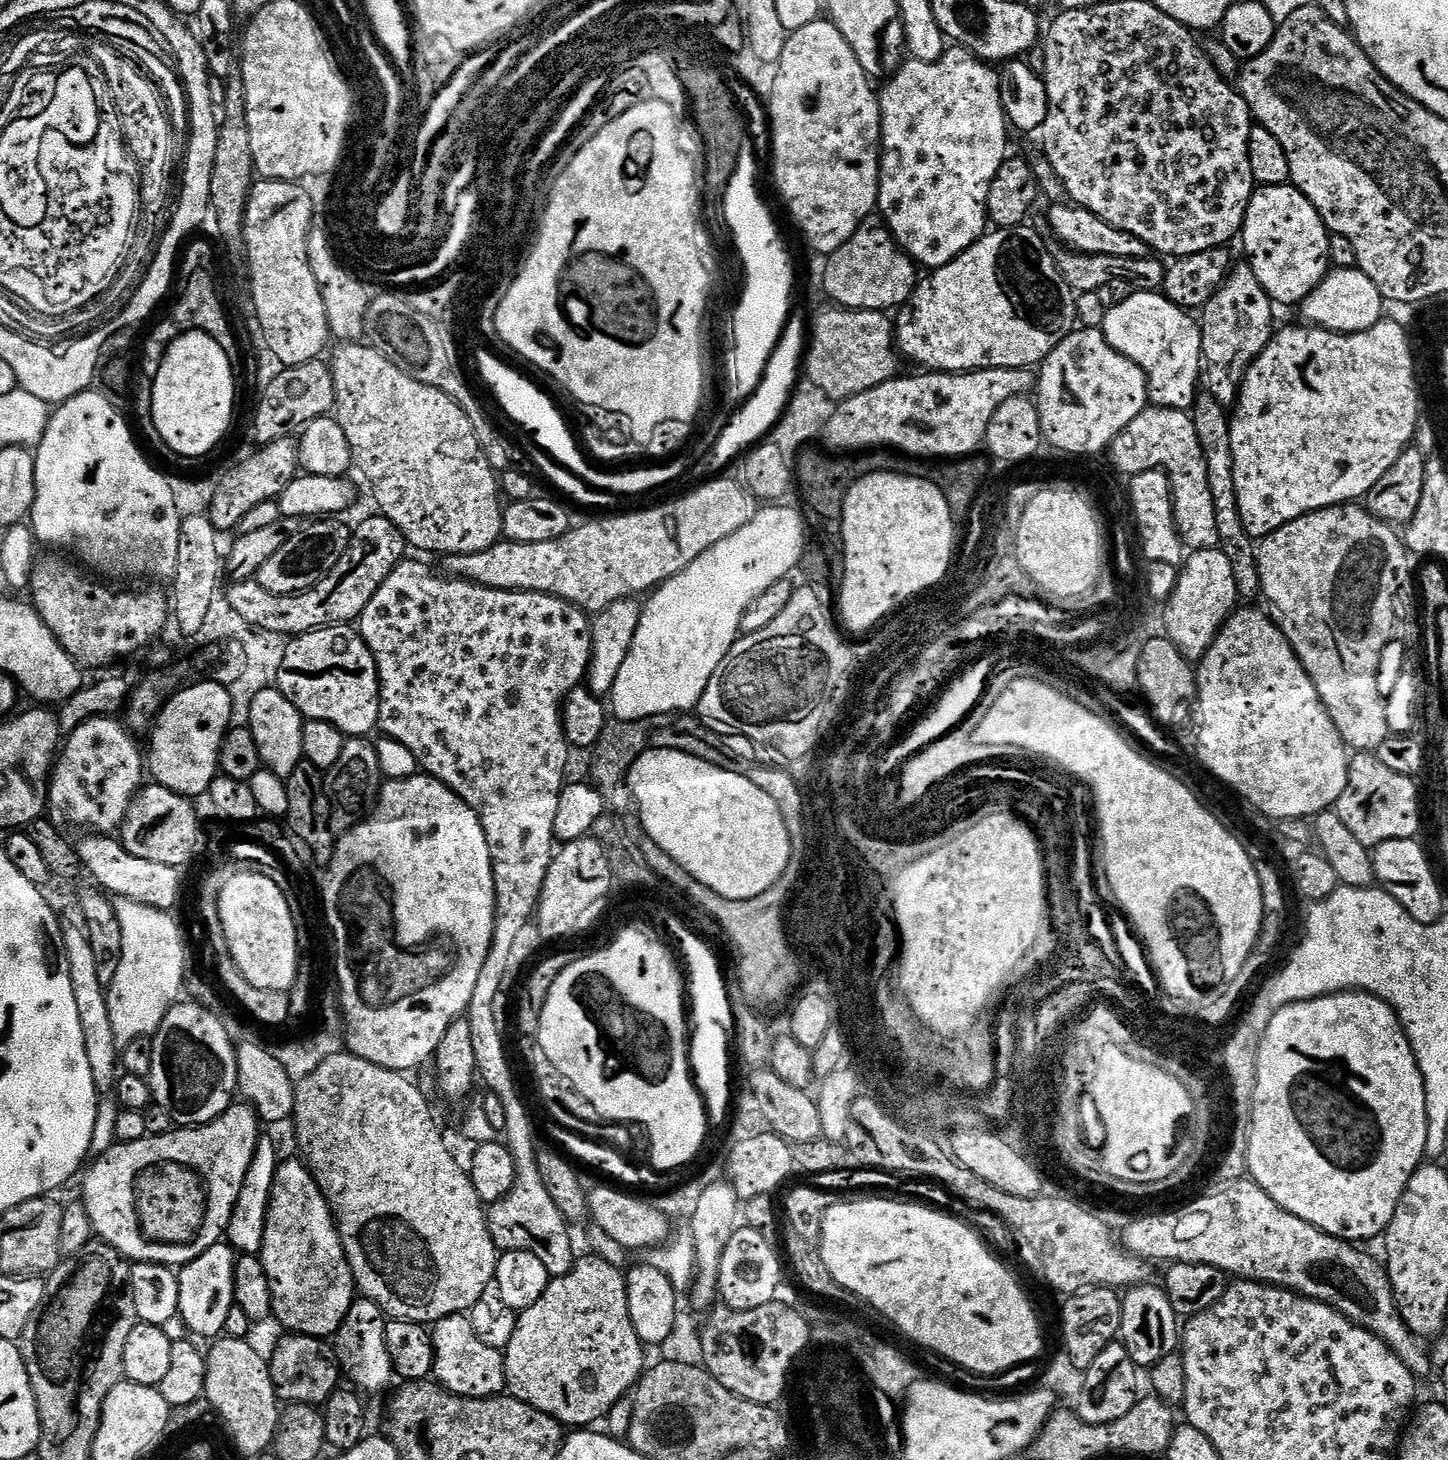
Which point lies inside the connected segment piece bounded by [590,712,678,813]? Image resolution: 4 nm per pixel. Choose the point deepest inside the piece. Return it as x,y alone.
622,741

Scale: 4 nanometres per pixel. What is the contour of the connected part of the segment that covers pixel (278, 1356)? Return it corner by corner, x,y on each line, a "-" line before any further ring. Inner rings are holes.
284,1334
270,1355
268,1369
276,1387
276,1399
288,1404
322,1406
341,1387
342,1369
335,1347
318,1336

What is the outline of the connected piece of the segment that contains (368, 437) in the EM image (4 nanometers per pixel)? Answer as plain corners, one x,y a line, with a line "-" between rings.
344,342
339,345
340,349
333,354
330,359
332,377
334,378
334,394
336,395
336,407
334,409
334,419
342,426
342,434
346,434
346,442
350,442
352,447
352,463
362,475
368,479
368,484
372,487
372,496
376,499
379,515
385,516
403,534
405,541
412,544
420,552
440,552
441,557
445,556
465,556
466,554
476,554
486,550
490,546
501,543
504,535
502,518
504,510
502,507
502,493
498,483
498,472
491,460
484,452
480,440
476,436
474,426
470,418
442,390
434,386
426,386
418,382
410,374
406,374
394,362
390,362
383,354
364,342

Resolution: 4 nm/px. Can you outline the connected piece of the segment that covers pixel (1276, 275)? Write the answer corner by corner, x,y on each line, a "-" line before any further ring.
1287,183
1260,186
1249,195
1244,209
1244,219
1240,222
1239,240
1241,246
1244,247
1244,256
1248,259
1245,260
1246,266
1252,271
1254,278
1258,278
1262,290
1268,295
1268,299
1272,301
1273,305
1293,304
1293,306
1299,306
1303,304
1305,298
1316,289
1326,275
1324,260
1326,264
1326,253
1329,251
1328,240
1330,241
1329,233
1312,205

